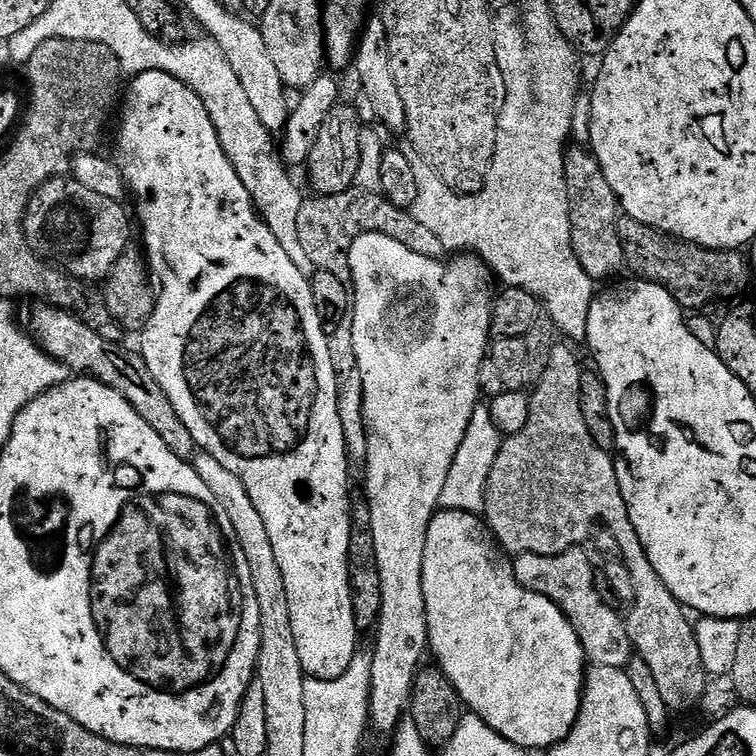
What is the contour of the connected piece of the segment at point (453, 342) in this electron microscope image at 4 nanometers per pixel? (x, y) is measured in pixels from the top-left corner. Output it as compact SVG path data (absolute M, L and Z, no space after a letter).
M364 232L353 245L350 246L350 250L347 255L346 271L352 275L350 279L350 295L352 297L352 323L350 325L352 330L352 345L354 346L354 358L358 362L358 370L360 371L360 377L362 378L362 394L364 395L364 429L368 435L368 459L363 461L362 468L364 468L364 488L368 491L368 497L366 497L366 503L368 506L368 513L370 514L370 526L372 527L372 537L374 538L374 554L376 555L376 561L378 562L378 578L382 578L382 610L380 611L380 619L377 620L374 629L374 635L376 635L376 648L372 652L372 665L370 666L370 687L368 687L368 723L371 731L376 732L388 732L388 734L395 733L399 729L402 721L405 719L406 713L410 708L410 701L412 699L412 684L416 681L416 674L422 667L422 661L424 652L429 651L428 647L428 623L426 622L426 614L424 610L424 599L422 598L422 554L426 550L426 530L430 526L432 517L436 515L438 509L441 507L440 499L442 498L442 490L446 486L446 478L450 474L450 466L454 466L454 458L458 454L458 446L462 446L462 438L466 438L466 430L470 426L470 418L474 414L474 410L481 403L480 400L480 389L482 389L482 383L479 380L479 370L485 367L486 357L490 352L490 331L492 328L492 301L494 299L494 292L488 289L488 284L484 281L484 276L477 269L480 267L479 261L474 258L456 258L453 264L444 265L440 260L431 260L428 256L423 256L423 251L413 250L408 248L406 245L400 244L395 241L392 237L386 237L378 232Z

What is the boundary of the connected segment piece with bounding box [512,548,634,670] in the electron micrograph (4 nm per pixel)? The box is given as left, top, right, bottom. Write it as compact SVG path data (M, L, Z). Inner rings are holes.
M571 548L561 556L538 556L528 554L515 557L512 565L516 580L527 592L537 592L553 601L564 612L574 626L584 647L587 663L592 666L606 666L610 670L624 670L634 656L634 649L628 643L626 620L600 597L596 589L596 576L592 564L580 548Z

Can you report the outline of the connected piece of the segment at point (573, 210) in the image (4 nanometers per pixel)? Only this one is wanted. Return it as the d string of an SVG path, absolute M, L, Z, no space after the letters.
M572 146L567 149L565 154L565 184L566 184L566 194L569 196L569 216L570 216L570 226L572 227L572 250L576 255L578 263L582 266L582 270L586 272L589 279L593 282L599 282L599 280L608 280L611 276L616 276L619 274L623 268L626 268L626 261L624 258L624 251L622 250L622 244L620 242L621 229L618 227L618 220L616 224L616 212L618 216L618 205L616 202L616 196L610 190L610 182L606 182L606 178L602 174L602 170L598 166L595 156L592 155L591 151L584 146Z

